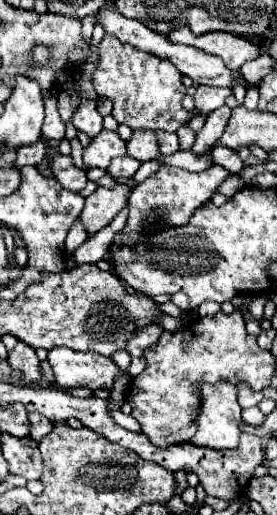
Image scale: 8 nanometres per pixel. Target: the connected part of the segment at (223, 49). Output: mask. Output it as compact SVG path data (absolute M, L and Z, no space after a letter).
M180 27L172 33L166 35L172 43L184 43L184 45L192 45L202 49L204 53L216 55L224 61L224 65L232 71L240 71L240 67L250 61L256 59L260 55L260 47L256 43L250 43L244 37L232 35L232 33L204 33L204 35L194 35L188 27Z

